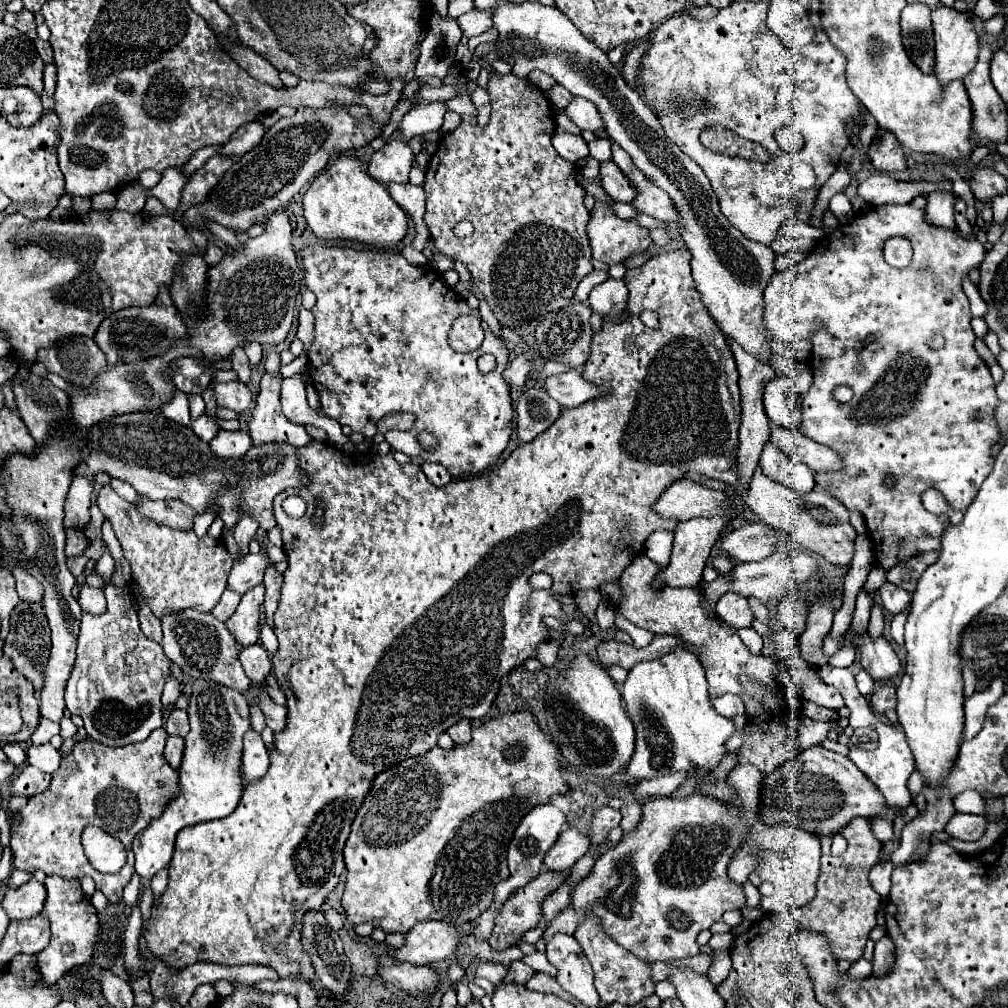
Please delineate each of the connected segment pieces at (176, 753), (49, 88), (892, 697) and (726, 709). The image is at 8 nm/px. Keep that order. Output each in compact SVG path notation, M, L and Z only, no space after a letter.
M168 736L166 748L164 748L164 758L168 760L168 764L174 770L178 770L178 766L180 766L182 752L184 752L184 738L182 736Z
M50 62L44 68L44 92L48 96L54 96L54 88L56 88L56 66Z
M894 682L882 684L876 688L876 692L870 696L870 704L876 714L884 714L890 708L896 708L896 686Z
M728 693L716 698L710 697L710 701L721 716L731 718L745 713L745 705L738 695Z

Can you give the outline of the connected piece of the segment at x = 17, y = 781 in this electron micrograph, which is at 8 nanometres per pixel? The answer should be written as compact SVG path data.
M27 765L14 780L12 780L12 794L24 794L24 796L36 796L44 792L50 786L50 774L45 774L38 768Z

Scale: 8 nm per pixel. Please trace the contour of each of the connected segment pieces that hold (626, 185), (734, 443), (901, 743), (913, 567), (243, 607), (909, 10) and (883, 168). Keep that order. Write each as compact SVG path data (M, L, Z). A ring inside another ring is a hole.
M612 160L600 164L600 178L604 190L616 200L616 202L632 202L636 196L636 186L616 168Z
M662 252L648 260L640 268L626 270L624 282L630 290L628 298L628 320L620 324L610 324L608 320L602 324L602 330L592 336L590 344L590 356L584 364L584 378L592 384L604 386L612 392L608 396L602 396L596 400L596 404L586 402L578 408L564 408L560 420L548 428L548 432L540 434L538 440L532 444L520 444L498 470L484 472L480 476L468 478L468 480L452 480L450 484L438 488L428 482L424 472L414 464L398 464L392 454L380 456L376 452L354 452L348 454L344 450L334 448L328 442L312 442L304 448L298 448L298 464L300 468L316 468L316 474L310 476L306 488L290 488L284 490L274 498L274 516L278 526L282 528L284 548L288 554L288 570L284 572L284 586L282 586L282 600L274 614L274 632L278 636L278 652L272 656L274 674L278 678L280 688L284 690L288 702L288 716L286 716L286 728L282 732L274 734L274 744L270 748L270 768L268 772L248 784L242 792L242 800L238 808L226 816L212 822L200 822L194 826L186 826L178 832L174 856L168 866L168 886L160 894L158 904L152 908L150 920L142 930L142 936L146 938L148 952L152 958L162 960L172 970L182 970L194 962L212 962L212 964L262 964L270 966L278 972L280 978L302 974L306 980L316 984L316 988L322 988L316 982L314 968L310 966L308 954L304 948L300 948L300 936L302 926L296 926L296 914L304 910L308 904L308 910L320 910L326 896L336 888L340 876L344 874L344 858L342 848L348 840L350 826L356 818L356 812L360 810L360 804L364 802L364 796L368 794L368 788L372 788L372 780L376 774L390 770L392 766L400 764L400 760L412 758L412 756L424 756L428 750L436 746L438 730L440 734L446 732L452 724L468 718L478 720L482 718L498 690L500 690L500 678L508 674L518 664L524 664L524 660L536 656L536 648L540 642L548 640L548 628L542 622L542 616L554 616L570 620L562 612L562 604L556 600L556 594L576 594L580 590L600 590L604 582L614 582L620 578L622 570L632 562L636 554L636 544L642 548L646 538L654 530L674 530L678 526L676 520L664 520L654 514L652 504L658 500L658 496L664 492L668 484L682 478L686 472L698 472L708 478L716 478L726 482L728 486L738 486L736 476L736 452L738 452L738 426L740 426L740 390L738 390L738 372L734 364L734 356L730 352L730 346L726 344L720 328L716 328L714 320L710 318L708 310L704 308L698 290L694 286L692 274L690 274L690 252ZM642 310L654 310L660 318L660 328L652 330L646 328L640 320ZM316 494L324 500L324 526L318 528L312 524L312 514L316 510ZM288 496L300 496L306 500L306 514L302 518L290 518L282 510L282 502ZM544 572L552 578L550 590L534 590L530 586L530 576Z
M872 714L872 718L868 718L868 724L878 732L878 746L874 750L852 750L848 754L848 758L868 776L868 780L872 780L872 784L876 784L880 788L880 792L884 796L884 804L888 804L890 810L906 808L908 804L912 804L906 782L908 782L910 774L914 772L914 758L906 744L906 736L900 730L900 726L880 722L880 718L876 718L876 714Z
M924 552L912 560L908 560L906 564L898 564L896 568L892 568L892 572L886 574L886 582L892 582L892 584L896 584L908 592L914 592L920 574L930 564L934 564L936 558L938 558L938 552Z
M258 584L242 596L236 612L226 620L226 628L232 632L234 640L242 648L258 642L258 624L260 624L262 602L264 602L264 586Z
M908 4L902 10L902 42L910 60L930 74L934 68L934 36L930 26L930 8L924 4Z
M878 128L876 138L878 140L874 144L870 144L870 148L866 152L870 164L880 172L906 170L904 148L896 140L896 136L892 136L892 132L880 132L880 128Z

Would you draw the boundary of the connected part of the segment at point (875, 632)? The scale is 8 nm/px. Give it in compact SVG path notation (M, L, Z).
M872 600L872 608L870 608L870 636L872 638L878 638L882 632L884 632L884 612L882 608Z

